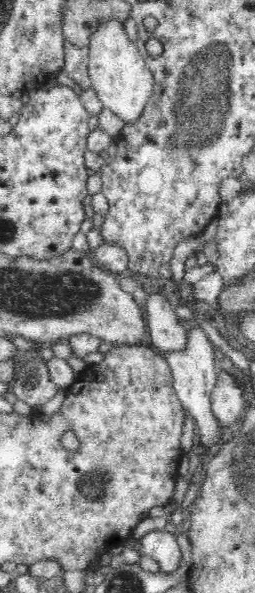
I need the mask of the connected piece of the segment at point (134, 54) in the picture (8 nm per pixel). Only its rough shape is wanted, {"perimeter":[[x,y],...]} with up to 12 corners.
{"perimeter":[[117,18],[91,22],[88,77],[125,122],[145,108],[153,76]]}

